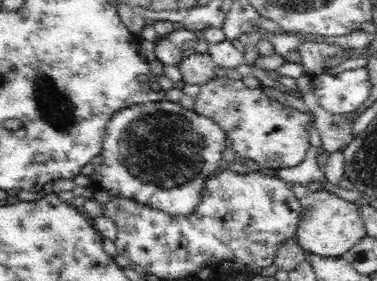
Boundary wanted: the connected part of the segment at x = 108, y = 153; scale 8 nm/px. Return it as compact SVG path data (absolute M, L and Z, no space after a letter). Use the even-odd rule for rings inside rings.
M162 100L124 108L108 120L104 135L102 164L96 165L90 179L96 189L109 192L112 197L132 199L140 205L168 214L186 216L200 202L205 180L220 169L222 151L229 140L225 130L211 118L186 110L179 103Z

